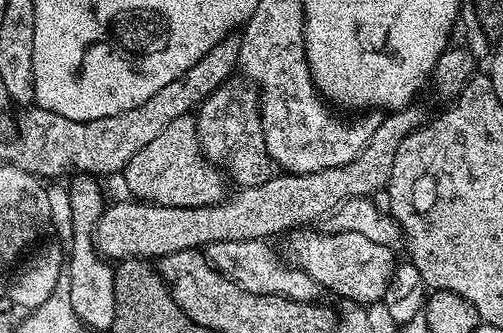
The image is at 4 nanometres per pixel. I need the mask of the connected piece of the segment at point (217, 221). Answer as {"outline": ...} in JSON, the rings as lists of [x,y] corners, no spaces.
{"outline":[[[416,107],[398,108],[382,115],[375,134],[371,134],[371,142],[355,158],[355,162],[347,162],[343,166],[331,166],[331,170],[319,170],[315,174],[274,174],[263,186],[251,186],[234,191],[220,204],[203,206],[202,208],[172,208],[162,204],[138,202],[133,198],[125,198],[122,204],[110,203],[99,218],[93,231],[93,243],[102,256],[113,262],[126,258],[160,258],[170,256],[179,250],[188,248],[204,249],[205,245],[220,240],[260,240],[273,238],[276,232],[288,233],[300,226],[313,226],[316,220],[324,221],[334,210],[341,207],[344,200],[360,196],[376,197],[377,191],[384,189],[391,178],[391,166],[395,166],[395,150],[403,143],[403,138],[419,127]]]}

